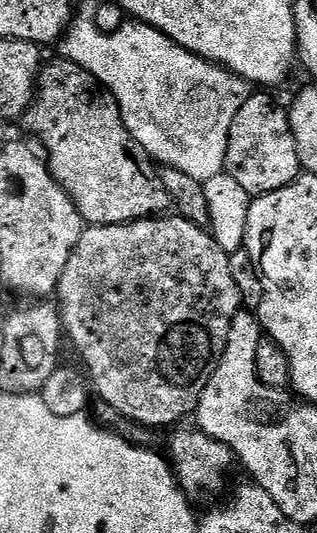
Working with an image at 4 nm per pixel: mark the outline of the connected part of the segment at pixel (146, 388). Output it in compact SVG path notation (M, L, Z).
M179 213L174 214L168 214L166 217L140 217L125 223L96 223L88 226L77 241L75 252L72 253L62 277L57 281L59 287L57 306L63 317L63 329L66 338L75 342L80 357L87 362L85 371L94 394L96 391L117 414L124 415L125 418L132 419L143 427L165 427L169 423L179 423L190 411L192 414L198 408L199 397L207 388L207 383L211 380L211 375L217 369L227 348L231 323L241 311L239 289L230 271L230 254L223 251L221 245L217 245L210 230L203 228L202 231L195 224L198 222L194 218L184 217Z

